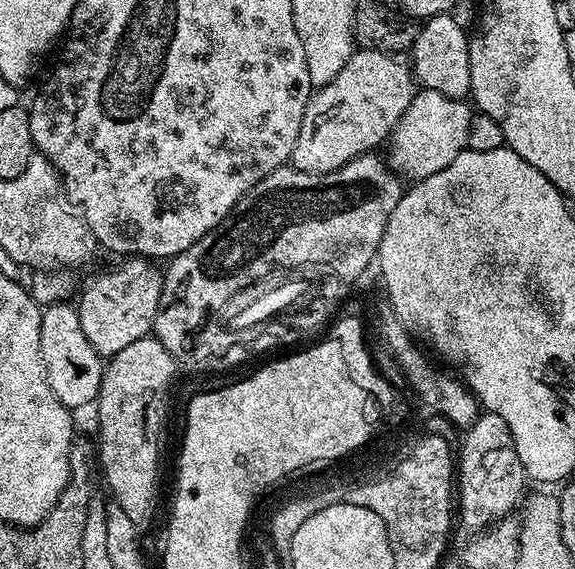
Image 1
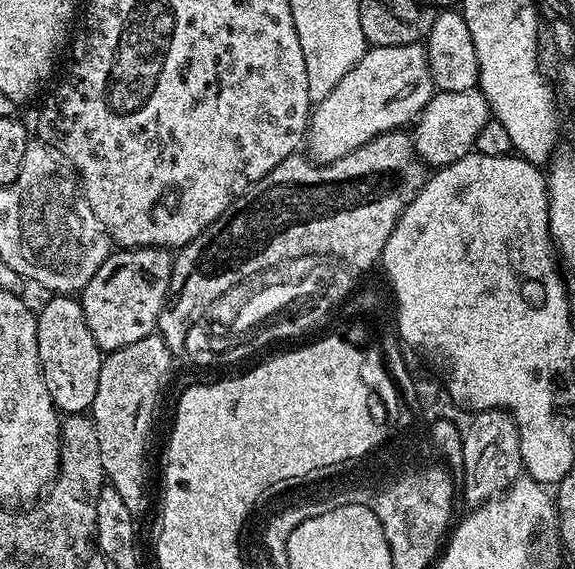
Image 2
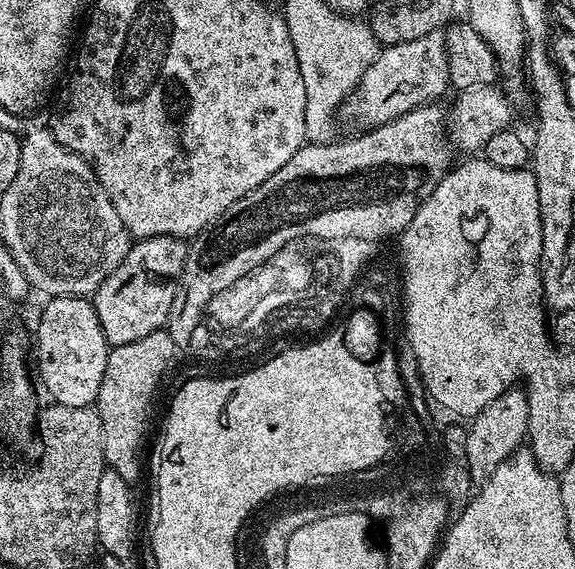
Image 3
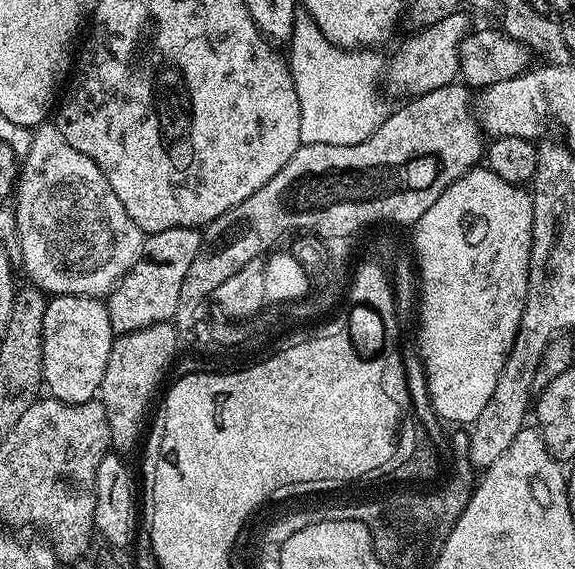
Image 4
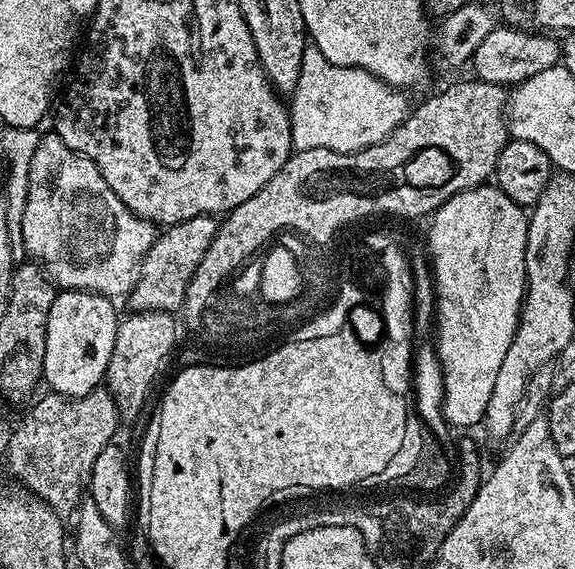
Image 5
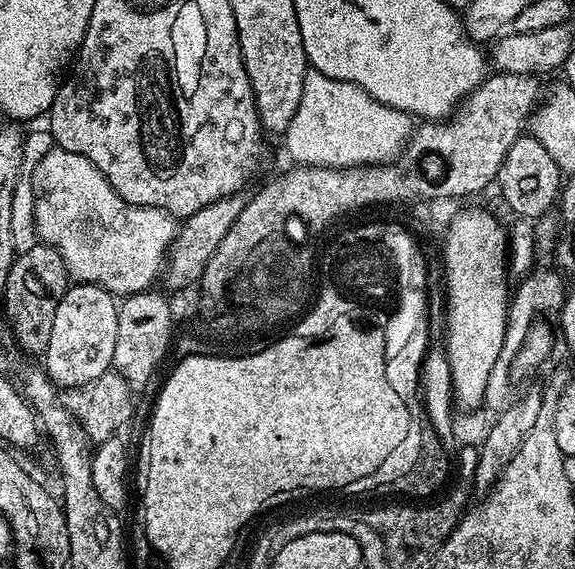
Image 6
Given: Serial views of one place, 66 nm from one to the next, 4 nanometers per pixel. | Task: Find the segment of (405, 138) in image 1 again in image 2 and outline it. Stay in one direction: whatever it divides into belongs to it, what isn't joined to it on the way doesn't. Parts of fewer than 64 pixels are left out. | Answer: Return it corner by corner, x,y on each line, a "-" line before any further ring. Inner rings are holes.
479,87
461,92
437,91
415,121
416,152
425,165
433,169
444,168
475,149
478,134
482,134
482,126
486,126
489,119
488,102

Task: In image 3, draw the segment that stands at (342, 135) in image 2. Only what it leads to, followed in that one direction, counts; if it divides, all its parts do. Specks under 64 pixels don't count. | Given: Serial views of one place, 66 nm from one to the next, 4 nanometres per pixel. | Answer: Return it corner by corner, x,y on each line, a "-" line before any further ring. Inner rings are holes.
444,32
425,34
412,42
399,42
397,45
381,47
380,52
370,62
362,74
360,83
346,101
348,116
365,129
377,128
394,118
402,118
410,110
423,104
439,101
444,91
449,91
448,59

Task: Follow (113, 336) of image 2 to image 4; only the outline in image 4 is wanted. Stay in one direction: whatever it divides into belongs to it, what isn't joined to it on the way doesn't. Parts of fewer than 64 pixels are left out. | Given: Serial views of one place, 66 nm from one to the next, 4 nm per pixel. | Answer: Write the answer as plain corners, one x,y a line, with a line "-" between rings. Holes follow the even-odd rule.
171,228
153,232
145,239
143,258
106,297
113,333
123,334
175,321
178,298
182,298
182,282
186,282
190,262
194,262
194,254
198,254
200,238
201,233
195,228

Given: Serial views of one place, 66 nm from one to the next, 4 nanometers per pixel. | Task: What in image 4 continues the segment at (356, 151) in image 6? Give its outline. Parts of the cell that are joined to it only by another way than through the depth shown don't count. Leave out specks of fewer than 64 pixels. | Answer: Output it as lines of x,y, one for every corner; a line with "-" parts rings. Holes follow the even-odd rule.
307,14
297,15
292,27
292,38
286,50
288,69
292,71
294,86
298,90
298,110
302,114
300,123
301,144
325,144
326,146
354,146
374,130
382,126
388,116
390,105
380,97
382,92
382,69
386,60
376,50
349,50
338,48
323,34
322,30

